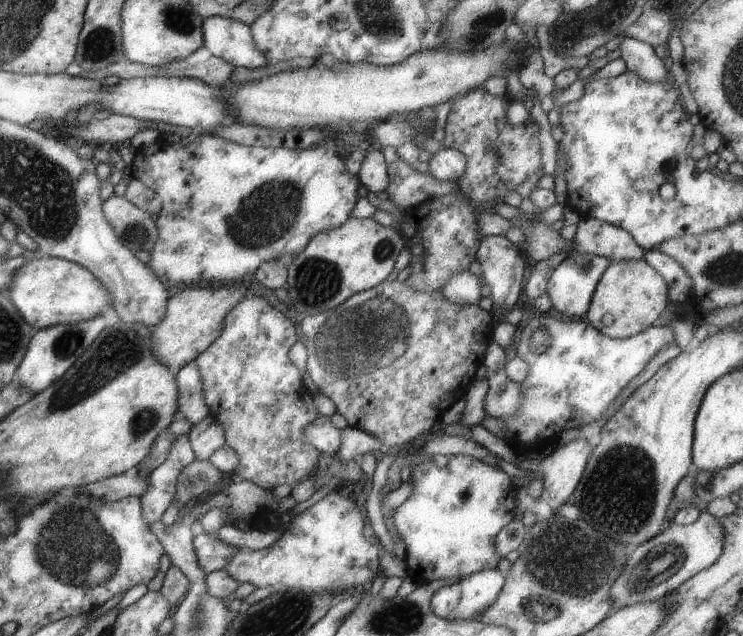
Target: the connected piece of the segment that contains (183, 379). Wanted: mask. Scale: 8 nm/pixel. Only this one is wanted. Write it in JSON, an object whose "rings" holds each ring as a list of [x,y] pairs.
{"rings":[[[196,360],[184,365],[176,375],[178,384],[178,415],[193,425],[208,416],[210,408],[204,402],[202,374],[196,366]]]}

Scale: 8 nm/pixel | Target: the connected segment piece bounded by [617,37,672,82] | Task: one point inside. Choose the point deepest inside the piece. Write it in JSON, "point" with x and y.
{"point":[641,58]}

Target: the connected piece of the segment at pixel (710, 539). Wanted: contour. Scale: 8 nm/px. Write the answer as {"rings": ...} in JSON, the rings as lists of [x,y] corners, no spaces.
{"rings":[[[700,513],[700,516],[689,525],[678,525],[671,520],[668,528],[636,547],[628,555],[622,574],[612,584],[610,590],[610,598],[614,604],[612,612],[638,602],[652,602],[670,594],[688,578],[714,564],[724,550],[724,542],[726,530],[720,518],[710,513]]]}

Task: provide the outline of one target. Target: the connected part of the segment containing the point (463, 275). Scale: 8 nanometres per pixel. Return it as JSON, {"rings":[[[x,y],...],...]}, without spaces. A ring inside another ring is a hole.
{"rings":[[[468,271],[454,274],[441,292],[454,304],[461,304],[462,306],[466,306],[466,304],[478,305],[483,298],[480,294],[481,288],[481,278]]]}

